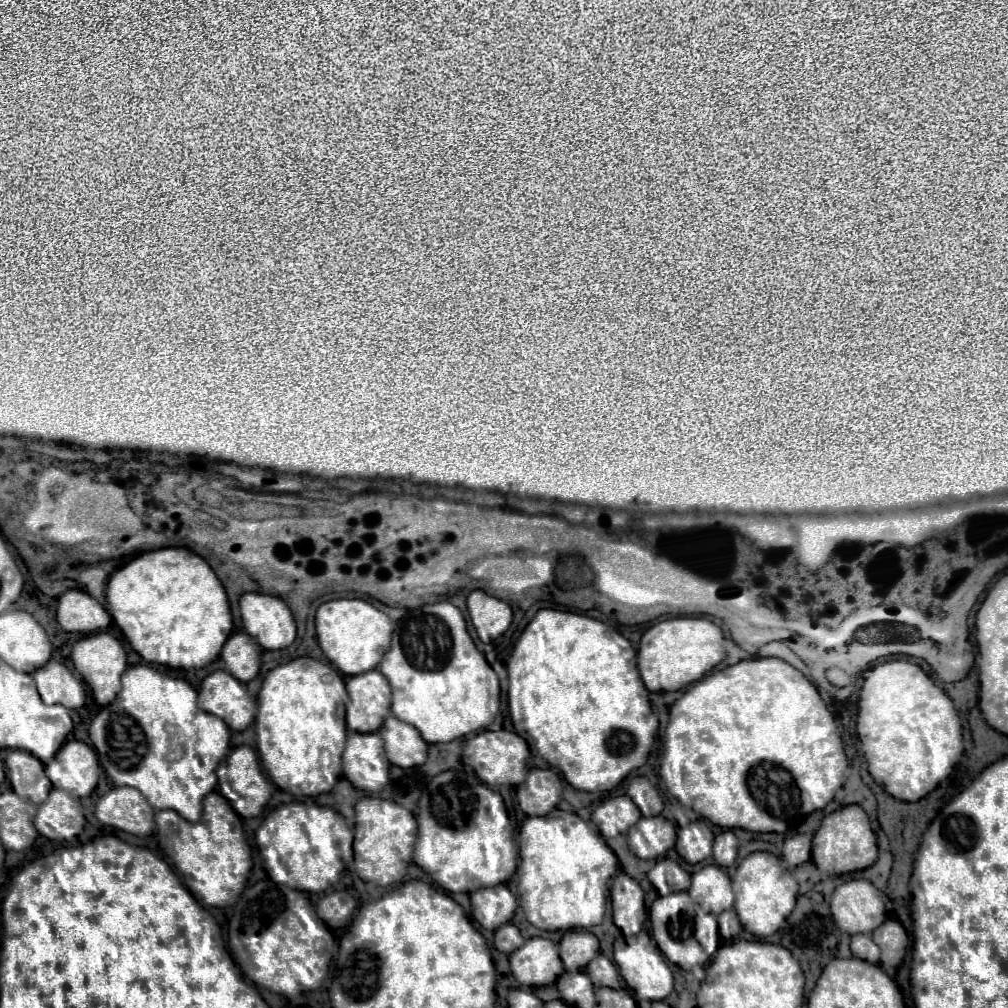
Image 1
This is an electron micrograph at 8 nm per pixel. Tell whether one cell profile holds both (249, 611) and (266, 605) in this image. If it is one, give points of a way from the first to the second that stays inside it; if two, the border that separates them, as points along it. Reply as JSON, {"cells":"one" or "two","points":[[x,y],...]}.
{"cells":"one","points":[[249,610]]}

